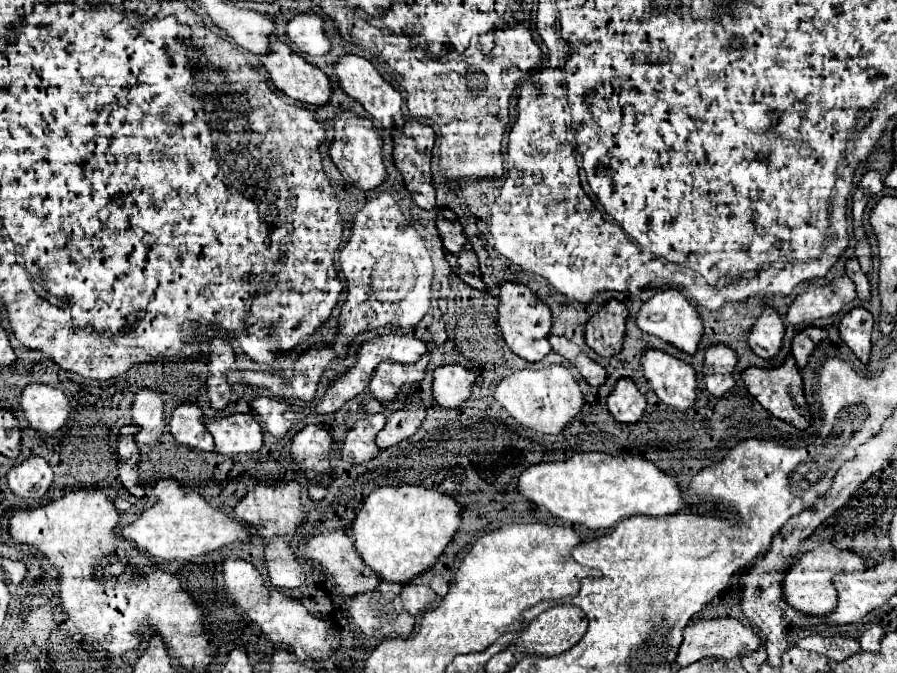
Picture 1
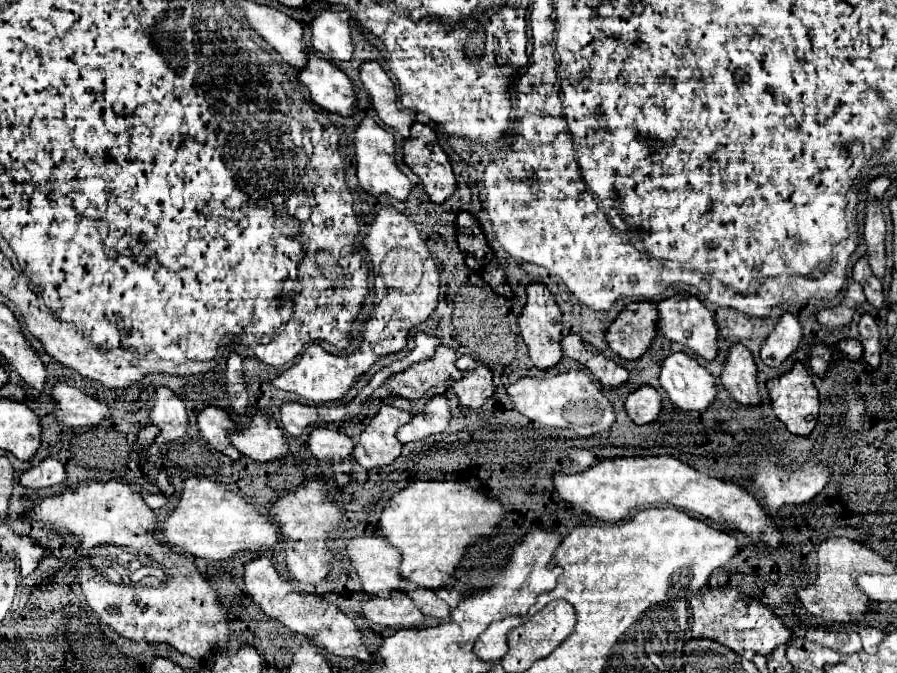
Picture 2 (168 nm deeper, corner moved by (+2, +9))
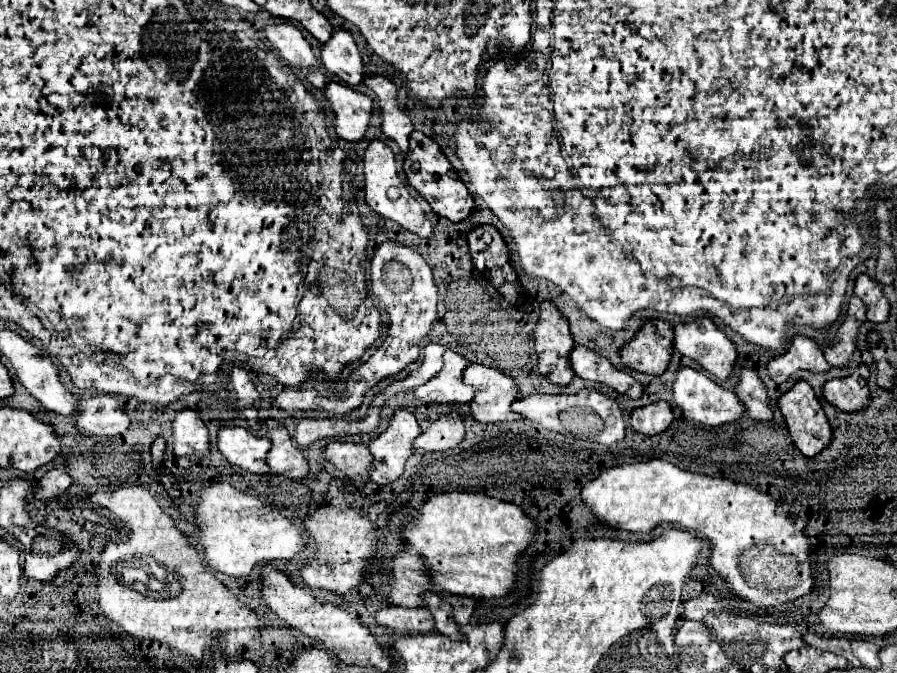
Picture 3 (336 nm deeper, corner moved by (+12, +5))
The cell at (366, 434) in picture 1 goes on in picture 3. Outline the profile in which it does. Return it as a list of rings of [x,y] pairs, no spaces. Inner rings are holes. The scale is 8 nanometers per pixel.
[[[406,408],[394,412],[388,428],[370,440],[372,454],[370,480],[376,484],[390,484],[402,476],[406,458],[412,454],[412,440],[420,434],[420,426]]]

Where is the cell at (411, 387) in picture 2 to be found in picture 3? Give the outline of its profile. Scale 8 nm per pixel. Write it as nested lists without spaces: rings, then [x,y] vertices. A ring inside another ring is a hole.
[[[444,352],[444,368],[426,384],[414,388],[412,390],[414,398],[424,402],[436,402],[436,404],[444,404],[444,402],[466,404],[468,400],[472,400],[474,390],[460,380],[464,364],[468,364],[464,356],[456,352]]]

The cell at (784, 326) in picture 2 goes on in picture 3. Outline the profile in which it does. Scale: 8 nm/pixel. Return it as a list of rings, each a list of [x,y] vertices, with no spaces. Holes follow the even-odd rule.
[[[796,334],[792,338],[786,352],[774,356],[766,364],[766,372],[776,384],[786,382],[788,376],[796,370],[824,372],[828,368],[830,368],[830,364],[824,360],[824,356],[820,352],[820,346],[814,340],[810,340],[806,336],[800,336],[800,334]]]

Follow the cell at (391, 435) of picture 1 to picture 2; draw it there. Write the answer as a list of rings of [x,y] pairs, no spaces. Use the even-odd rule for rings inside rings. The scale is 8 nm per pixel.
[[[444,402],[444,410],[440,412],[440,416],[436,414],[416,414],[408,424],[404,424],[396,436],[400,442],[408,444],[408,442],[414,442],[414,440],[422,440],[426,436],[432,436],[432,434],[440,434],[448,428],[448,422],[452,418],[452,410],[450,406]]]

